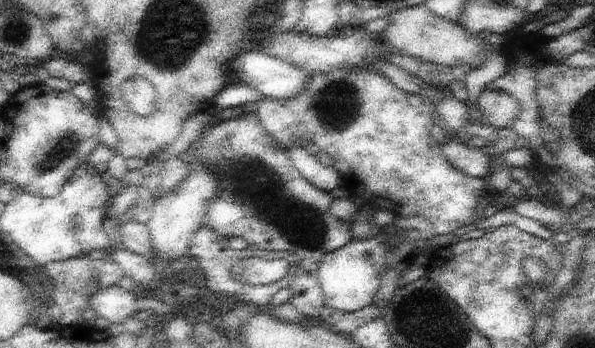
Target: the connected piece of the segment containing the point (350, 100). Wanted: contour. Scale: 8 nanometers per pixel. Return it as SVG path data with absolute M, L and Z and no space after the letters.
M366 65L359 68L343 67L330 73L316 72L311 73L306 80L304 87L294 96L288 99L278 99L273 97L264 98L256 111L259 114L262 125L265 130L279 143L280 146L292 148L298 139L306 139L306 141L315 143L320 149L335 161L334 167L340 175L342 186L346 187L352 195L352 199L358 201L360 205L374 207L376 210L386 210L394 213L396 217L402 216L417 216L425 215L431 222L428 235L440 235L447 233L459 234L463 230L474 227L474 223L478 221L476 215L476 206L482 201L483 195L488 187L487 179L477 178L468 175L466 172L460 171L450 160L444 155L442 146L430 134L430 128L438 122L435 103L429 97L422 97L418 94L405 92L403 89L398 89L392 81L388 79L382 72L379 72L374 66Z

